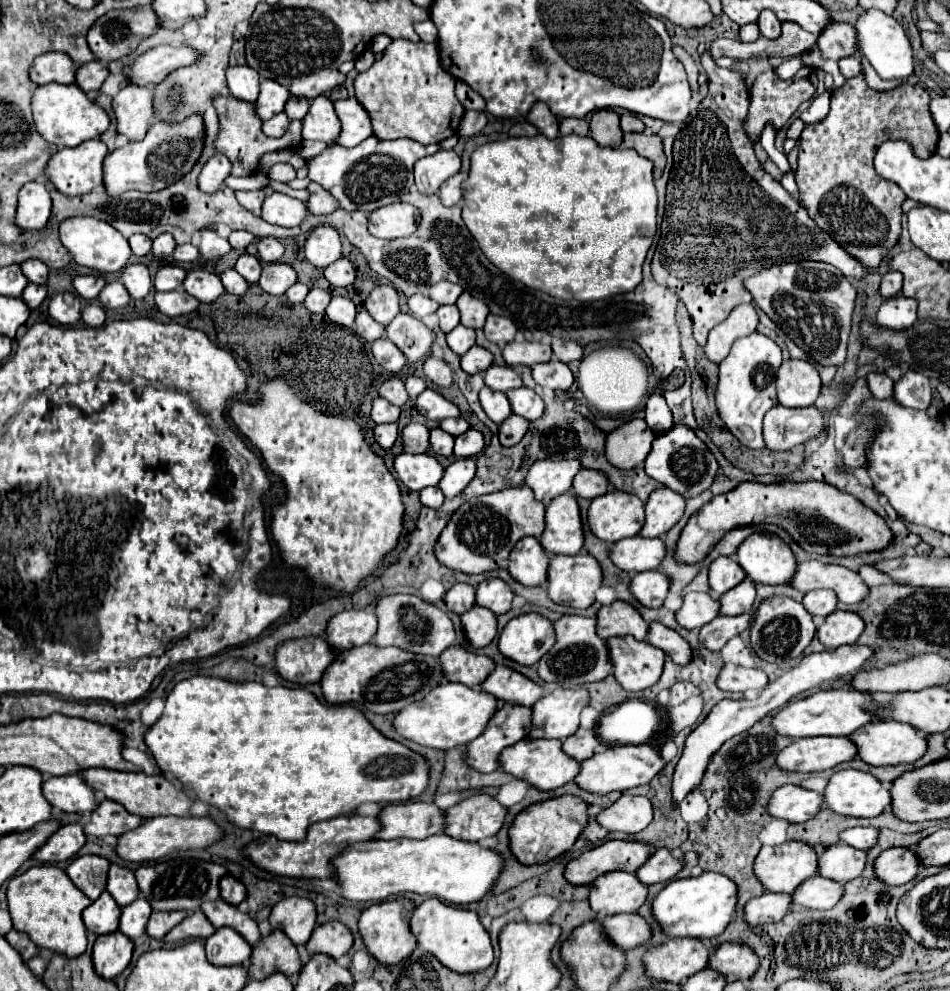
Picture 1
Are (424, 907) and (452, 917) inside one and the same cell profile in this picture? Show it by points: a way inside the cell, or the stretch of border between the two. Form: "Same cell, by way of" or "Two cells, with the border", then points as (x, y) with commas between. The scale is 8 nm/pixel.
Same cell, by way of (428, 905)

